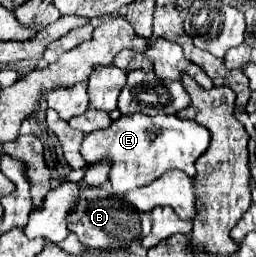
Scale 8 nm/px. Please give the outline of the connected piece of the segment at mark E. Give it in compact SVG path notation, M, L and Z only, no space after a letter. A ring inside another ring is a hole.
M122 115L112 121L108 131L92 131L82 141L80 153L86 163L112 159L110 183L116 195L142 187L170 169L180 169L190 177L196 175L194 161L208 149L210 143L208 129L198 123L178 119L176 115L156 115L150 125L154 125L154 129L148 129L148 115Z

